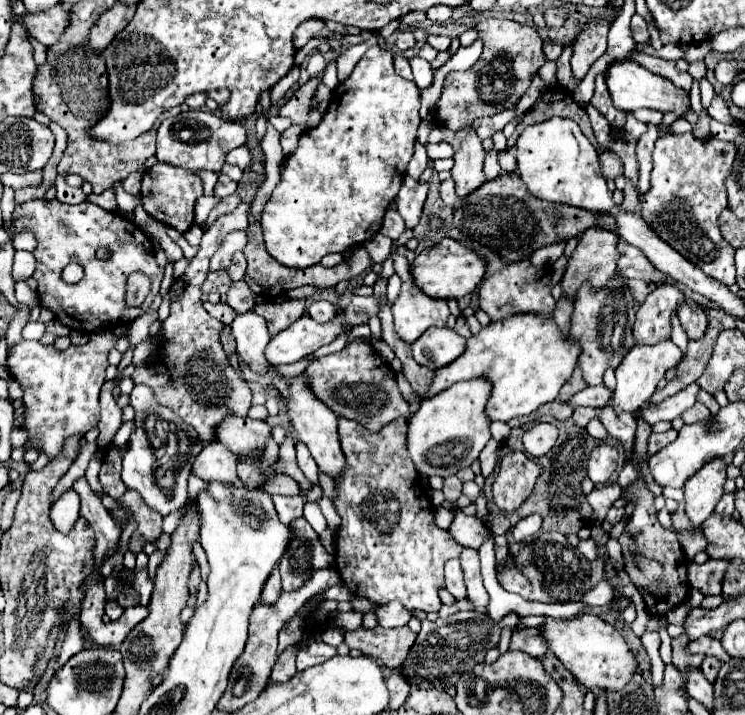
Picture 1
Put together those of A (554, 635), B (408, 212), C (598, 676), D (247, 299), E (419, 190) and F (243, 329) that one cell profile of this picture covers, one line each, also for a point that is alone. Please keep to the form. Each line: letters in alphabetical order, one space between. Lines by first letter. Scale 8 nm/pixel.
A C
B E
D
F

